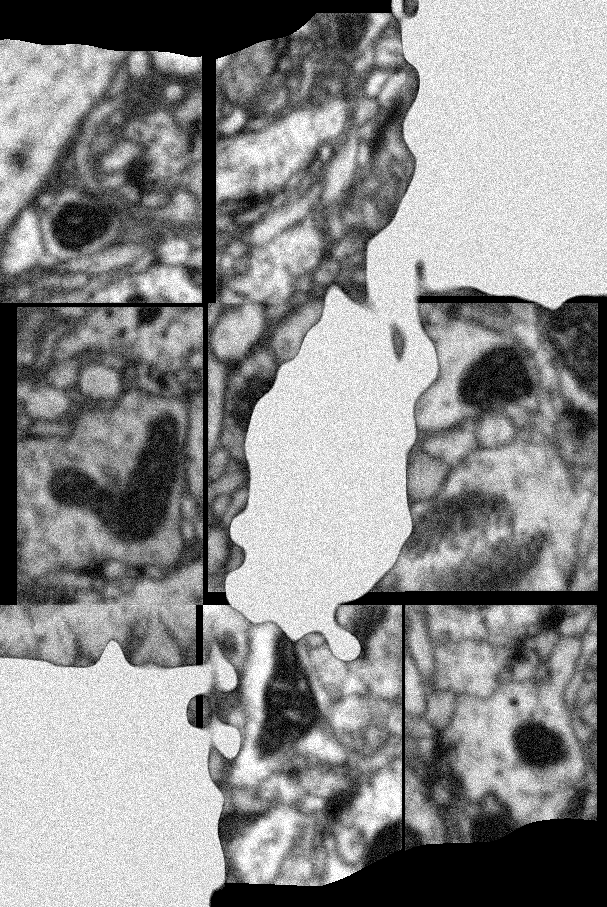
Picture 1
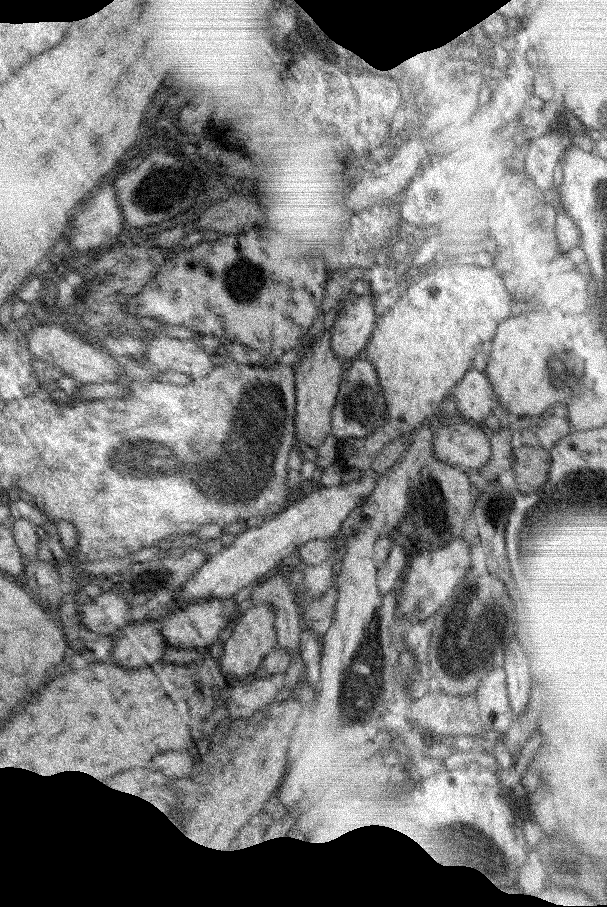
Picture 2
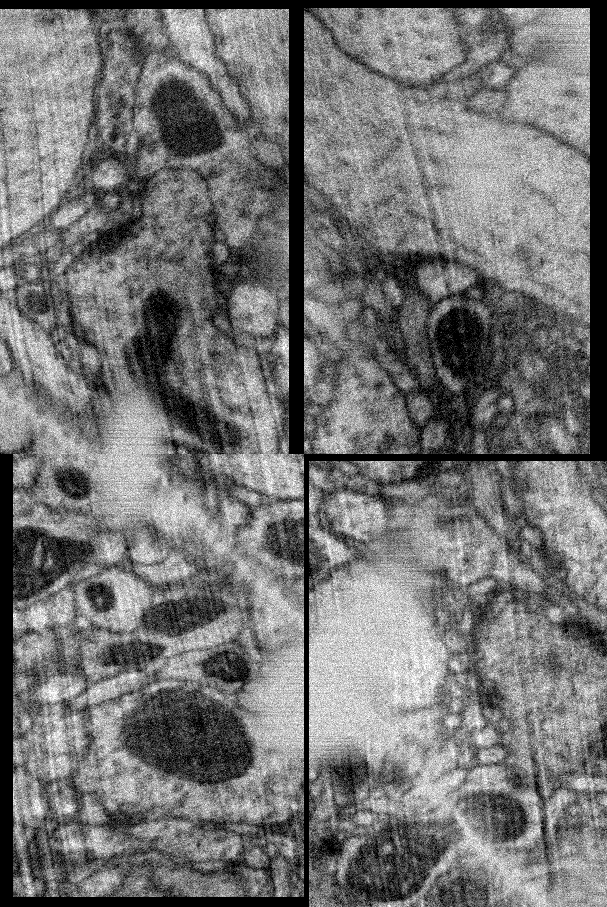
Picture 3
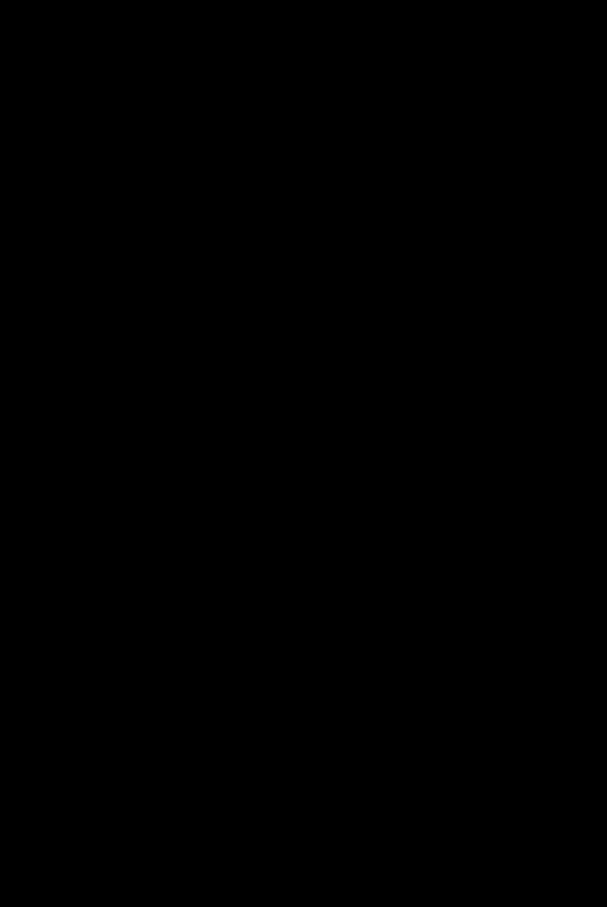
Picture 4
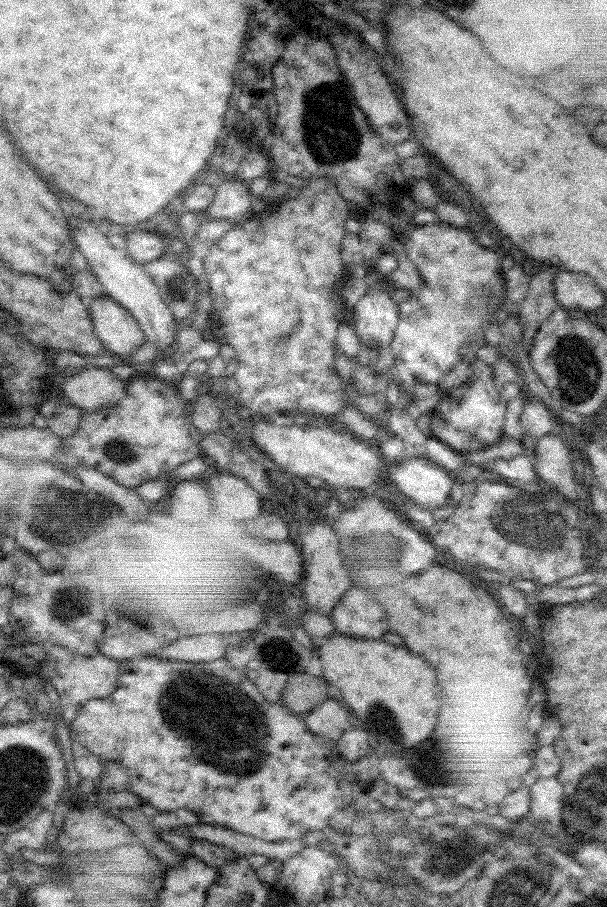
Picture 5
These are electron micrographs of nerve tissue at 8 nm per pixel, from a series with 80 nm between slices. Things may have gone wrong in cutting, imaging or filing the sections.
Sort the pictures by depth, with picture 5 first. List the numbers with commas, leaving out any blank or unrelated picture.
5, 3, 1, 2

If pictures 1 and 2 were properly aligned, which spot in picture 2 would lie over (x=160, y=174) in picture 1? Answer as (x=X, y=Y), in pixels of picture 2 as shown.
(x=256, y=120)

